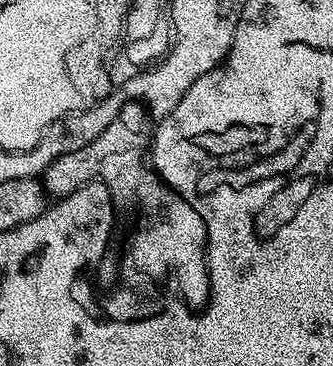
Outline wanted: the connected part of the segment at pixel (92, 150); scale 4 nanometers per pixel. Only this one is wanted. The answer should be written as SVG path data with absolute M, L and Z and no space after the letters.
M134 100L127 101L123 109L118 111L118 115L88 144L83 150L77 150L71 154L60 156L48 164L48 168L40 175L41 181L46 187L46 193L51 199L67 198L76 188L80 188L86 182L93 182L99 177L101 161L112 157L114 154L122 154L125 151L131 151L139 155L139 149L147 141L148 134L145 134L146 122L148 118L145 113L138 111L139 103Z

